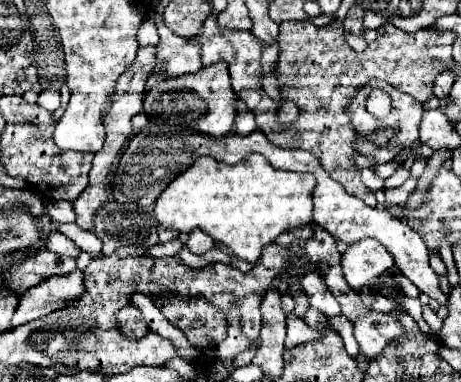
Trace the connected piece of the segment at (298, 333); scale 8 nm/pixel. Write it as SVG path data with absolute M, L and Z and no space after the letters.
M290 314L286 322L288 322L288 334L286 334L286 342L284 342L284 348L286 348L286 350L322 338L322 334L320 334L318 330L310 328L304 320L296 318L294 314Z

